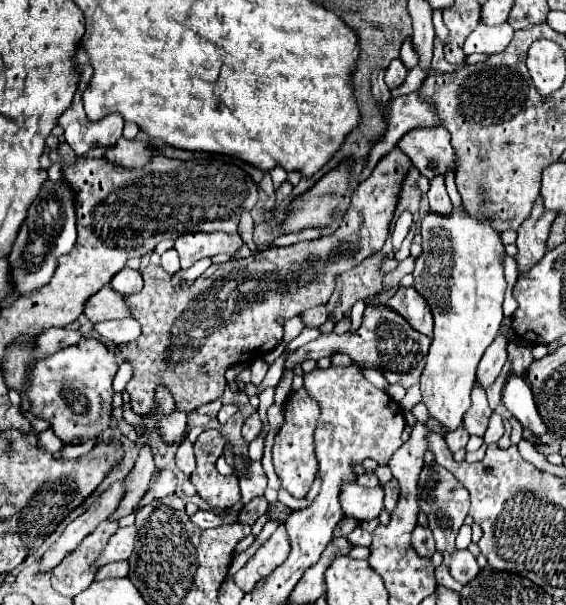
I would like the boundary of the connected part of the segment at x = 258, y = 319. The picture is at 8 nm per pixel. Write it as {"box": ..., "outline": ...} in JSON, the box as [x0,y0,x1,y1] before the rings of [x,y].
{"box":[120,146,412,414],"outline":[[[396,146],[376,164],[370,178],[360,184],[360,188],[352,196],[352,206],[346,212],[346,220],[332,236],[322,236],[318,240],[304,240],[284,248],[252,252],[250,258],[234,260],[230,278],[218,278],[214,274],[216,266],[212,266],[206,274],[196,278],[194,284],[184,288],[174,284],[172,282],[174,278],[166,274],[160,266],[152,266],[152,264],[146,266],[142,270],[144,276],[142,292],[126,296],[126,304],[132,310],[132,316],[140,322],[142,334],[138,340],[120,346],[124,358],[134,366],[134,376],[126,384],[126,392],[132,396],[130,404],[134,404],[134,412],[142,414],[152,410],[154,388],[158,384],[166,386],[172,392],[176,400],[176,410],[184,410],[186,414],[190,414],[202,404],[220,398],[224,392],[226,368],[234,364],[254,362],[256,358],[268,354],[272,348],[276,348],[282,342],[282,324],[278,322],[278,318],[294,318],[308,308],[326,304],[336,286],[336,278],[342,276],[346,270],[352,270],[364,258],[368,258],[370,254],[382,248],[392,222],[394,202],[398,200],[396,198],[398,184],[402,182],[402,176],[410,166],[412,166],[410,158]]]}

